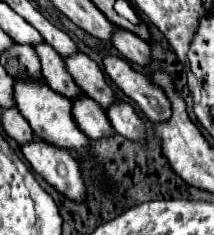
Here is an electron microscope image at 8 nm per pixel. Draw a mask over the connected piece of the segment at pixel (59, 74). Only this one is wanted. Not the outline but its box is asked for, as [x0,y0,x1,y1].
[36,44,82,100]

